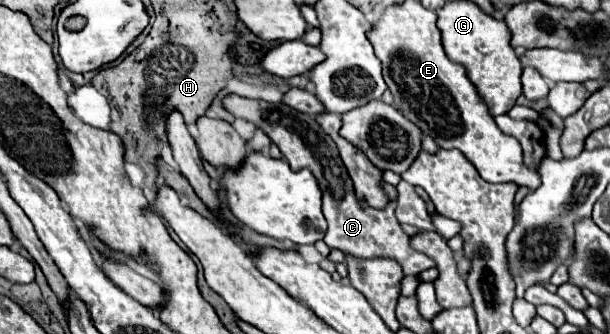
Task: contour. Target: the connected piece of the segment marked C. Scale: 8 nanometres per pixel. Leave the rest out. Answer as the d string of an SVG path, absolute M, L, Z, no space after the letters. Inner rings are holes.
M226 94L222 104L234 118L248 120L256 128L266 132L270 140L280 148L290 168L312 170L312 174L318 180L318 186L322 188L322 212L328 220L324 242L330 248L338 248L354 258L392 258L402 266L404 274L414 274L414 276L434 266L434 260L410 248L408 234L402 232L400 222L394 216L394 208L396 208L394 202L390 202L384 210L374 210L364 200L356 198L354 184L350 182L346 166L338 156L336 144L330 140L330 136L326 136L326 132L322 132L314 116L302 114L286 104L272 104L266 100L244 98L238 94ZM290 116L292 116L292 122L290 122Z

